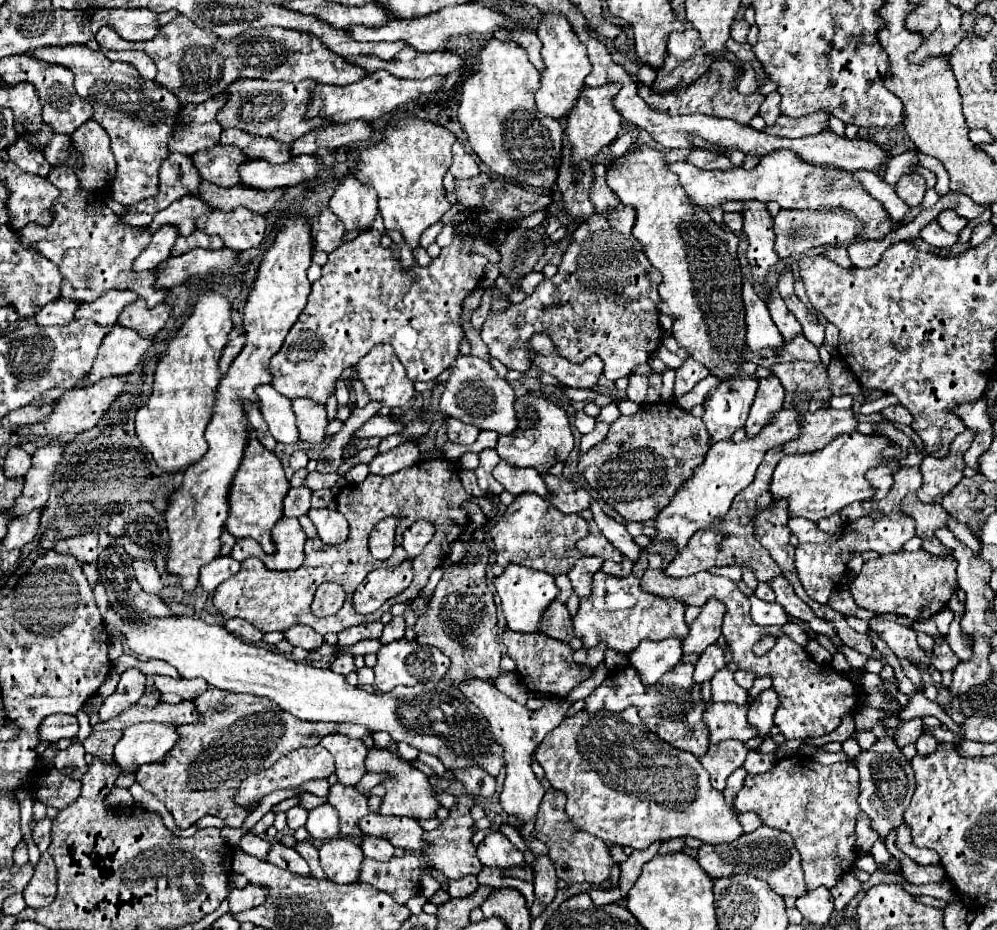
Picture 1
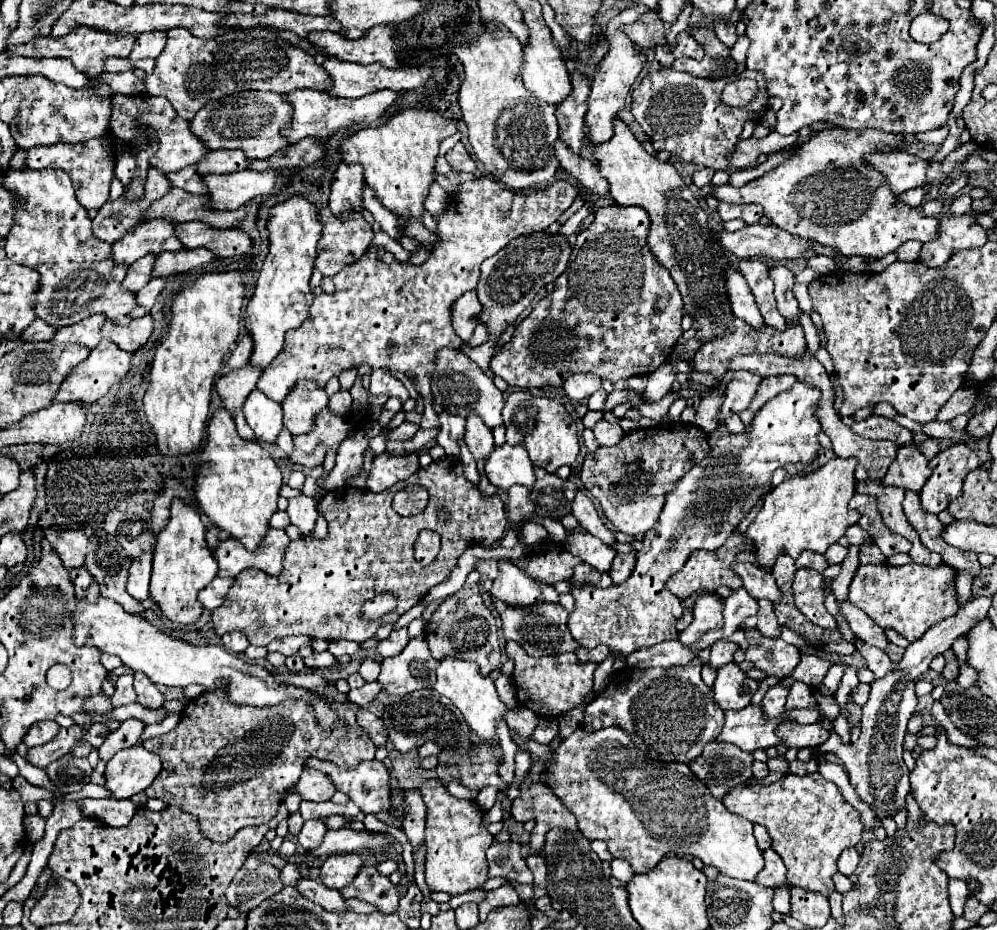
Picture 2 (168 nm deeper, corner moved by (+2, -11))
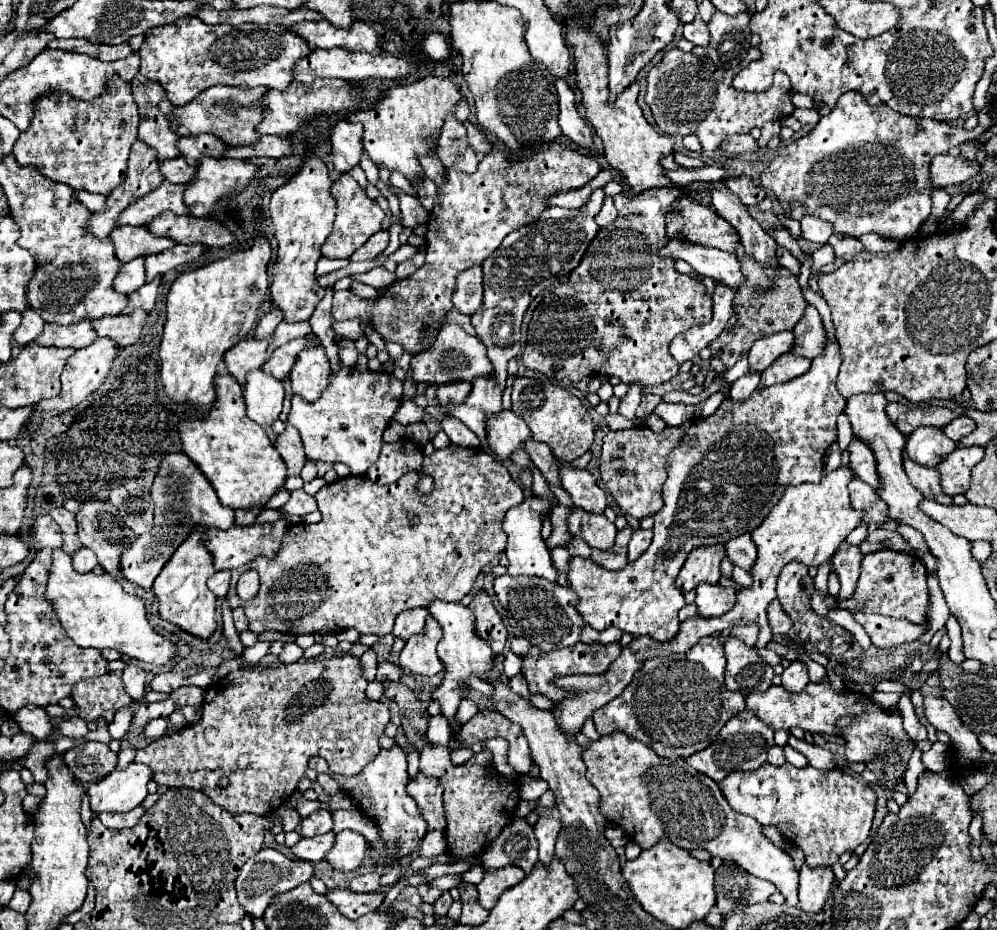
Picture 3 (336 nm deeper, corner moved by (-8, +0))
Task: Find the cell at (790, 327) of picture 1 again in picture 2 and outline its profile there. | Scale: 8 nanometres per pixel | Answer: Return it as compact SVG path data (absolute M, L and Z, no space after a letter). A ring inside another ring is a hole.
M740 260L738 268L744 274L746 282L750 284L752 294L756 296L756 304L760 308L764 322L778 328L778 330L786 328L784 316L776 308L776 300L774 300L774 294L772 294L774 282L768 276L768 266L762 260Z

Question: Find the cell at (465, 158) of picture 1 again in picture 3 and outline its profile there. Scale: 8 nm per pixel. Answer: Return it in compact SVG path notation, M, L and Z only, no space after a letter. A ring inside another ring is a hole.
M464 121L464 127L466 127L466 131L468 131L468 145L470 145L470 149L474 151L474 153L478 153L478 155L486 155L488 151L492 151L492 141L478 129L478 127L474 127L470 121Z

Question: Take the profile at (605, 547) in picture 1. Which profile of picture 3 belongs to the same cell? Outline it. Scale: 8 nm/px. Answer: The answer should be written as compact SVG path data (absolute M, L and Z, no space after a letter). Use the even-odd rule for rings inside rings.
M574 507L568 517L568 531L572 537L584 539L590 547L610 551L616 539L616 527L604 515L586 513L580 507Z

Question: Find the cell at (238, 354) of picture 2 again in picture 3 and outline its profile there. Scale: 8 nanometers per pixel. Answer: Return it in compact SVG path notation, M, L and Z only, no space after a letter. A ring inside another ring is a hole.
M270 311L270 313L266 313L260 321L258 321L258 325L256 325L256 329L254 329L254 339L268 339L272 333L274 333L274 329L276 329L276 325L282 321L282 315L280 315L280 311Z

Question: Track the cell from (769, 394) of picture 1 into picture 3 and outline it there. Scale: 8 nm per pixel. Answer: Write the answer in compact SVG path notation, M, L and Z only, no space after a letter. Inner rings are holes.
M780 355L764 373L760 379L760 387L770 387L776 383L784 383L790 381L802 373L806 373L810 369L810 361L802 359L802 357L794 357L794 355Z

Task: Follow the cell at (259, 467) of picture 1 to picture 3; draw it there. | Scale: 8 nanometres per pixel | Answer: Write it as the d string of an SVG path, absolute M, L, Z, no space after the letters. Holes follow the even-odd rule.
M232 375L216 377L216 405L202 417L190 417L180 423L180 437L184 453L200 467L204 477L212 483L222 505L232 509L256 509L284 489L286 465L266 431L252 423L246 415L242 389Z

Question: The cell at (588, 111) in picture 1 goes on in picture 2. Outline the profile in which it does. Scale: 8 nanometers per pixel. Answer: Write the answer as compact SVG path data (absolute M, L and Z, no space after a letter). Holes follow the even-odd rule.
M630 6L630 8L622 10L618 16L614 16L606 26L604 36L610 44L610 50L604 56L604 60L600 62L598 74L594 76L594 86L592 86L592 92L590 92L588 112L586 112L586 126L590 128L588 140L592 144L606 142L614 134L612 120L624 108L624 98L626 98L630 86L636 82L638 74L642 72L644 64L646 64L646 56L642 54L642 50L638 50L638 46L634 46L634 42L630 42L630 38L622 32L622 26L638 20L638 14L642 14L642 6Z

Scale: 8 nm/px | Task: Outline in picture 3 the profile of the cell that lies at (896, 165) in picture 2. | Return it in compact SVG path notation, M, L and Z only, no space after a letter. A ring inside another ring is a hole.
M936 155L930 161L930 181L936 187L958 185L972 179L980 171L978 161L966 161L962 157Z

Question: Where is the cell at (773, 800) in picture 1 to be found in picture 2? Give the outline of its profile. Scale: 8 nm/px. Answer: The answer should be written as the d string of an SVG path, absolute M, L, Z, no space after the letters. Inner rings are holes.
M818 772L808 776L786 774L782 780L768 786L758 782L734 786L722 802L730 812L766 826L772 838L772 848L786 864L788 882L792 886L800 886L808 892L820 892L824 896L834 892L832 876L838 872L836 862L842 850L856 846L864 830L860 812L842 798L836 784L826 782Z

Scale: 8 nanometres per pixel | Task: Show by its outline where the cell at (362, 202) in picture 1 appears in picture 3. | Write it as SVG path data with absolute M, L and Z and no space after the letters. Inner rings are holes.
M338 121L332 127L332 155L334 155L334 171L338 175L350 173L352 167L360 163L364 153L364 129L360 123Z

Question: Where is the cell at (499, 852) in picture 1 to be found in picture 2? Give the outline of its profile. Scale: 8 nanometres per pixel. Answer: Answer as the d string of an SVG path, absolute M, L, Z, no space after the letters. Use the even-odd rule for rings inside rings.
M498 842L488 848L486 852L486 862L488 862L488 874L490 878L500 876L506 880L516 880L520 884L532 886L534 878L530 868L526 866L526 860L520 854L520 844L518 842Z

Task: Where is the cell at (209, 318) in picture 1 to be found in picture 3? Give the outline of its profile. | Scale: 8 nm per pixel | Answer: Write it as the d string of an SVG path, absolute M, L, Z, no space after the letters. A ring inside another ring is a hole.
M262 237L245 251L235 252L204 267L183 272L170 287L168 303L166 303L166 325L160 343L160 379L164 383L166 395L174 403L188 405L196 409L198 405L212 405L216 399L214 377L216 367L224 359L224 353L234 347L236 337L246 337L256 321L260 305L268 293L268 267L270 261L270 244Z

